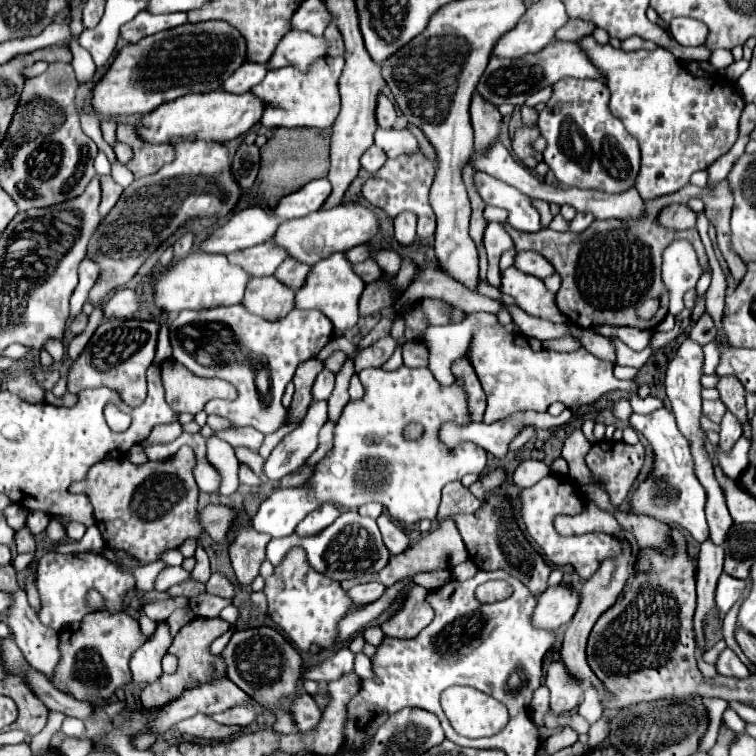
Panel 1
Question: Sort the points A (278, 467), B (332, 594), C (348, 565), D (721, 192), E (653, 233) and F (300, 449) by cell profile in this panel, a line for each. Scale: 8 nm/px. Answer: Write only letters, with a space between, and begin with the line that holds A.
A F
B
C
D E

